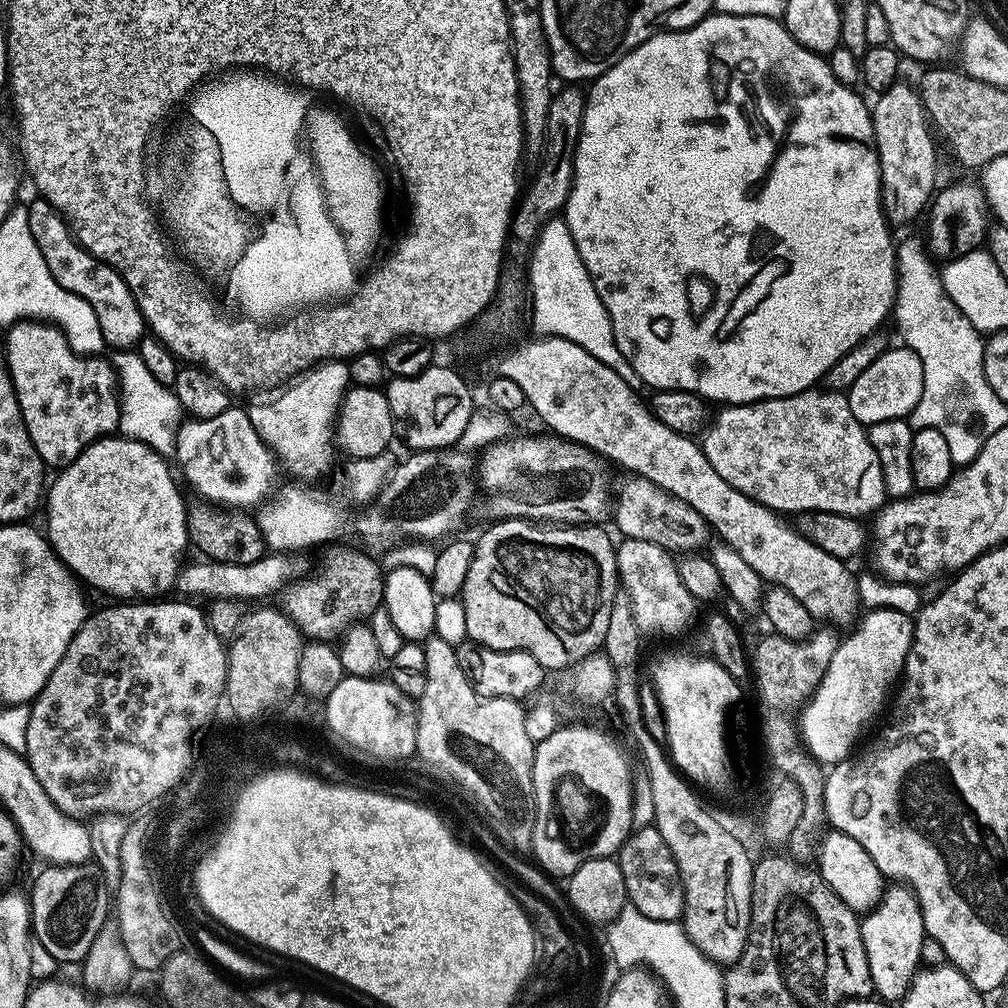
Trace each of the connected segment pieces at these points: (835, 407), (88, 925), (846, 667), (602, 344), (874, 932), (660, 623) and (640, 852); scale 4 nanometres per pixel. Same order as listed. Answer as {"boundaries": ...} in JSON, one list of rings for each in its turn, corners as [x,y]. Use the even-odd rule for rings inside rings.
{"boundaries":[[[[809,390],[777,400],[757,400],[755,404],[725,407],[716,421],[707,425],[702,447],[710,466],[734,490],[757,500],[777,514],[792,512],[829,512],[864,518],[886,502],[880,456],[870,446],[865,425],[854,418],[850,402],[843,391]]],[[[95,863],[57,864],[44,866],[32,884],[30,895],[30,915],[32,917],[31,935],[35,943],[40,944],[60,964],[79,965],[90,950],[90,942],[102,930],[110,916],[110,888],[107,888],[105,877]]],[[[874,608],[867,615],[868,617],[864,621],[861,619],[851,629],[853,632],[848,637],[845,635],[841,639],[839,646],[836,647],[834,658],[830,658],[830,666],[826,670],[822,682],[798,716],[798,732],[802,737],[805,749],[824,766],[831,766],[838,763],[839,760],[846,759],[857,747],[856,739],[860,736],[860,727],[883,706],[884,699],[886,699],[886,704],[890,696],[890,689],[901,679],[904,663],[912,645],[914,627],[912,616],[889,608]]],[[[564,219],[547,220],[534,241],[534,247],[532,265],[528,272],[526,268],[530,308],[532,304],[532,328],[536,331],[533,333],[540,338],[557,336],[566,342],[574,342],[582,346],[582,350],[594,354],[598,362],[610,366],[610,370],[614,370],[614,374],[618,374],[626,383],[639,385],[640,379],[634,366],[626,362],[622,350],[618,350],[618,342],[614,342],[610,314],[606,314],[606,306],[602,306],[602,298],[598,298],[598,290],[594,290],[592,276],[582,262],[582,254],[578,254],[578,246],[574,246],[574,238],[570,238],[570,230]]],[[[888,886],[880,903],[861,919],[860,933],[870,966],[873,993],[885,1002],[899,1002],[908,993],[921,967],[922,942],[926,935],[920,903],[907,886]]],[[[627,538],[619,541],[616,549],[618,580],[626,593],[641,633],[653,632],[656,636],[672,636],[675,632],[682,631],[691,622],[692,615],[698,607],[698,601],[683,585],[677,565],[673,553],[654,542]]],[[[656,827],[635,829],[620,847],[618,859],[631,907],[638,909],[646,918],[654,918],[658,922],[676,922],[683,917],[682,878],[678,874],[674,854],[670,854],[670,846],[662,842],[662,834],[658,834]]]]}

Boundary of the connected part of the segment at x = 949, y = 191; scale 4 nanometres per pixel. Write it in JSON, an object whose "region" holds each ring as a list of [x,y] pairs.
{"region":[[[979,183],[952,184],[949,188],[943,188],[933,195],[926,212],[926,217],[928,216],[926,249],[929,257],[947,262],[955,257],[965,256],[967,252],[977,251],[985,243],[990,225],[990,209],[984,198],[984,189]]]}

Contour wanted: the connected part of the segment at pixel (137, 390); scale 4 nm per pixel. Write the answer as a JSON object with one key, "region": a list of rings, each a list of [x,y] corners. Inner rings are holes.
{"region":[[[120,350],[115,356],[114,368],[118,373],[120,401],[119,431],[129,440],[137,440],[150,446],[159,456],[175,457],[176,437],[182,423],[182,409],[175,392],[150,374],[139,351]]]}

